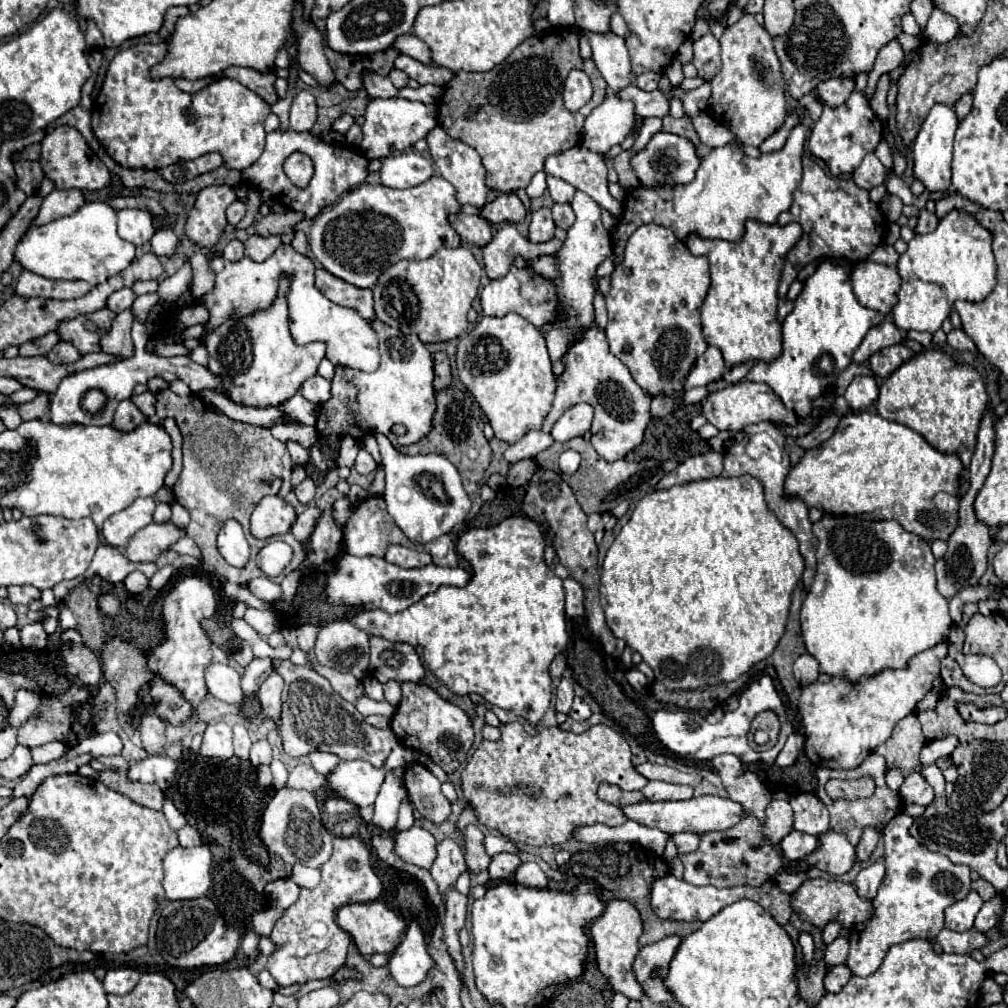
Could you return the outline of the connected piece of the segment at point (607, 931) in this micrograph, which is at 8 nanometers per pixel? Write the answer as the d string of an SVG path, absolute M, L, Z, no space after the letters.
M620 899L608 901L604 907L604 913L596 917L590 925L590 937L594 943L594 953L596 953L596 963L598 963L600 973L610 981L614 991L624 993L628 999L634 999L634 995L644 995L630 967L636 953L640 951L640 945L638 945L640 935L642 935L640 913L636 911L632 903L620 901Z

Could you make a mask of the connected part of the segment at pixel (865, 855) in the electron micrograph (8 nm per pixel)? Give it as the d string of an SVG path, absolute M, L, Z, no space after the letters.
M872 827L864 829L864 835L862 835L862 839L860 839L858 847L856 847L856 855L858 855L858 861L868 861L868 859L870 859L872 851L876 849L878 837L880 837L880 833L876 833Z

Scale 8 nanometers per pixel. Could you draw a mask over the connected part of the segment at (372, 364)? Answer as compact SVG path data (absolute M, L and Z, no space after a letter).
M280 245L268 259L256 263L248 257L240 261L228 261L224 257L214 257L210 271L216 275L214 289L200 297L200 303L208 309L210 319L204 325L204 337L218 329L228 317L248 317L258 309L268 309L278 293L278 279L288 275L292 279L286 293L288 311L290 311L290 335L296 345L306 345L312 341L326 343L326 357L332 365L346 365L358 371L374 371L380 363L378 337L368 321L364 321L354 309L342 307L326 299L314 285L314 263L308 255L294 251L290 245Z

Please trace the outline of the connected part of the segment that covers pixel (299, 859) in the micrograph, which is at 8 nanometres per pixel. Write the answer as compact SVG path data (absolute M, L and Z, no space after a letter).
M280 789L268 803L262 825L260 839L268 847L268 853L282 857L286 863L302 863L306 867L320 867L332 855L332 835L322 825L320 809L314 793L302 789Z

